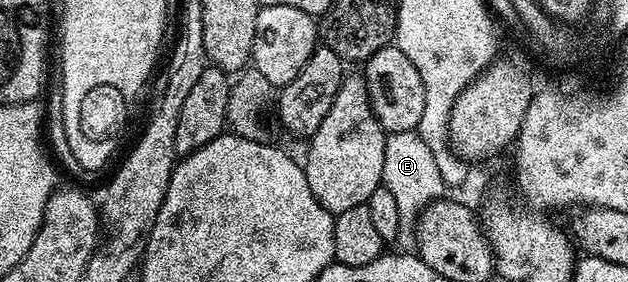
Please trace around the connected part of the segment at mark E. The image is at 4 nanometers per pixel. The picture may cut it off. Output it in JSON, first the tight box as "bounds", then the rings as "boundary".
{"bounds":[383,132,445,252],"boundary":[[[397,132],[388,134],[385,144],[385,168],[383,169],[383,185],[397,200],[400,213],[400,232],[397,246],[400,251],[411,252],[416,249],[415,223],[419,215],[430,202],[438,202],[444,197],[445,187],[441,180],[441,172],[437,168],[437,160],[433,160],[433,152],[429,152],[429,144],[421,140],[418,132]]]}

